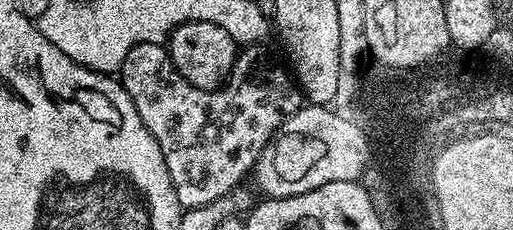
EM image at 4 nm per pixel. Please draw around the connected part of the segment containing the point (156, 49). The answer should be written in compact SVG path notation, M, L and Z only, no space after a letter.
M139 43L130 49L130 53L126 53L124 64L120 66L118 78L122 86L126 89L126 93L130 93L130 101L134 101L134 109L138 109L138 117L142 117L142 125L146 125L146 129L150 129L150 133L158 141L158 145L162 149L162 157L166 161L166 169L170 169L170 181L174 185L174 193L178 197L181 208L201 207L202 205L210 205L214 201L225 198L229 193L228 190L243 177L244 174L251 172L256 166L256 158L262 153L262 149L267 143L271 143L276 130L288 120L295 111L300 110L302 106L302 92L293 76L287 70L283 71L278 64L272 63L272 59L268 55L264 55L265 48L260 45L248 45L243 48L236 56L236 64L232 67L232 74L224 86L216 91L203 91L194 85L190 85L190 81L186 81L186 77L182 77L178 73L178 69L174 69L172 59L168 55L167 46L158 43Z

